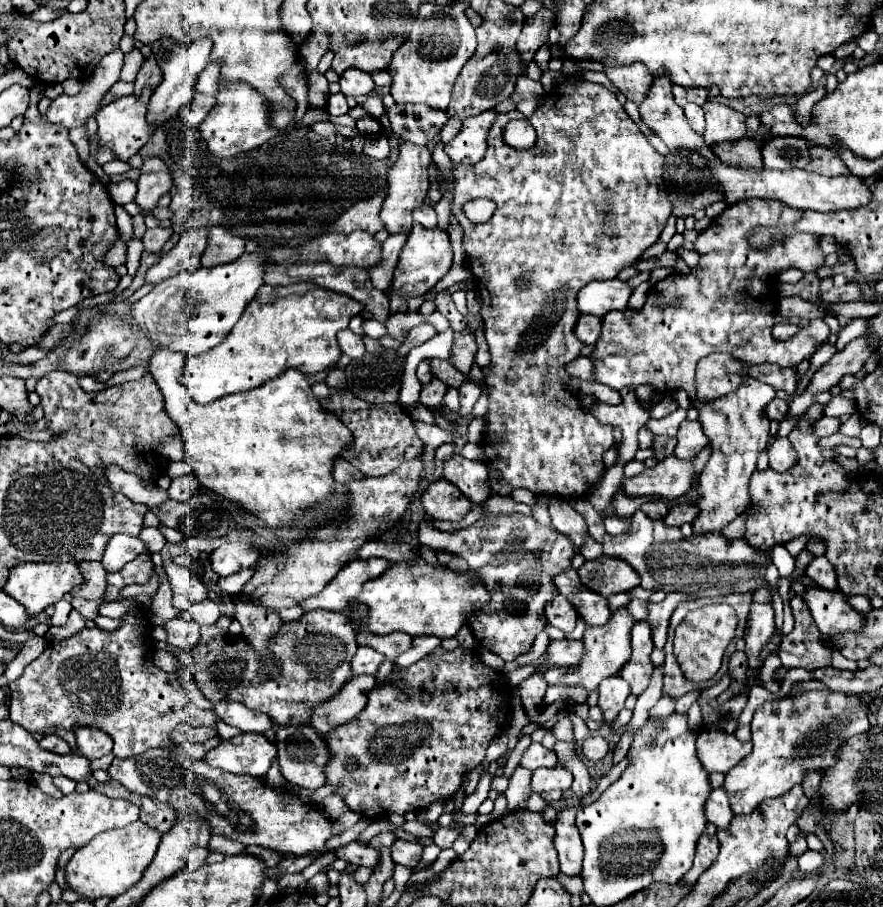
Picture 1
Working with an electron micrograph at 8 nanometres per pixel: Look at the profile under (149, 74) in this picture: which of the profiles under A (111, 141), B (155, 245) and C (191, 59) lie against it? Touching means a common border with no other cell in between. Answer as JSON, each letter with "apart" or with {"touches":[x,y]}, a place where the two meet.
{"A":{"touches":[142,88]},"B":"apart","C":{"touches":[160,70]}}

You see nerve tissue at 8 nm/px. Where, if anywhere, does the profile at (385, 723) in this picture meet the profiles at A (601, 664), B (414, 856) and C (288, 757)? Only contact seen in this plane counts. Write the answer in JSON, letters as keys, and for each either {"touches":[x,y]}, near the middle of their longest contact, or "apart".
{"A":"apart","B":"apart","C":{"touches":[330,760]}}

